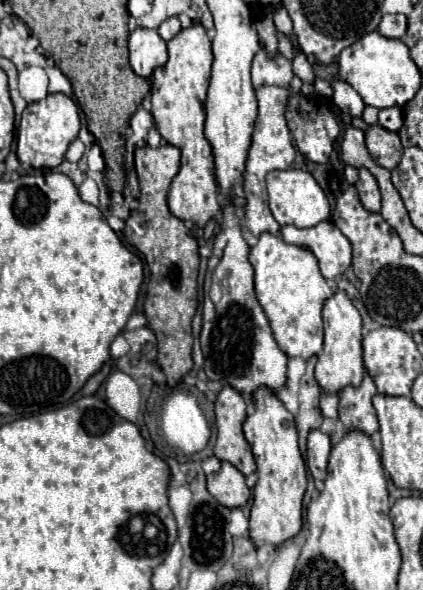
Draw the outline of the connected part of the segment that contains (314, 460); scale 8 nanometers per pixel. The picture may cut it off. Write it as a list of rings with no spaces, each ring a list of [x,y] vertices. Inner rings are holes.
[[[320,429],[310,431],[306,461],[308,461],[308,469],[310,469],[314,479],[324,479],[326,477],[330,449],[332,449],[332,443],[330,443],[330,437],[326,433],[322,433]]]

